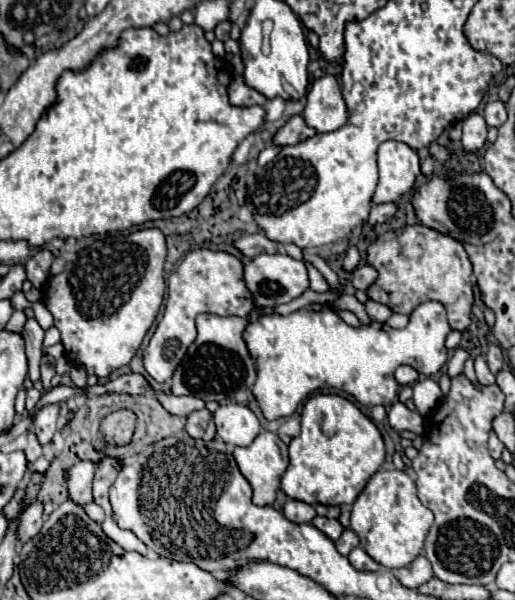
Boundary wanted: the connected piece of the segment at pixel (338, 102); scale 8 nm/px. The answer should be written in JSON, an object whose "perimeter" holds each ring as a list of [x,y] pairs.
{"perimeter":[[[324,75],[312,83],[302,117],[316,133],[336,131],[348,121],[348,109],[336,77]]]}

